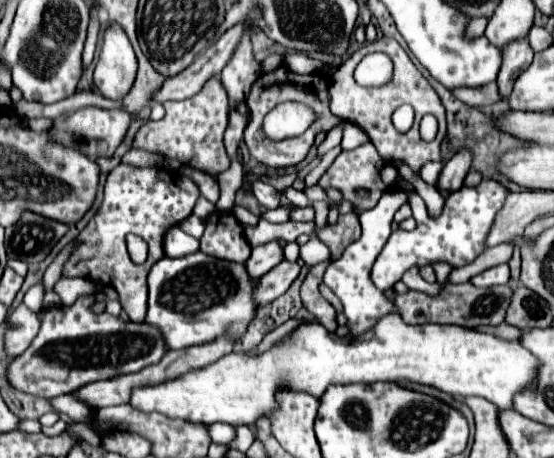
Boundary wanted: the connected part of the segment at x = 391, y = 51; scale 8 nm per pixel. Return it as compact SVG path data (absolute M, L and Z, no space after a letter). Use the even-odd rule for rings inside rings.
M384 38L380 42L364 44L336 72L332 72L332 76L328 80L328 92L330 92L330 110L332 110L332 114L346 120L346 122L352 122L352 124L360 126L362 130L366 130L366 134L370 136L372 144L378 148L378 154L382 154L382 158L390 158L394 162L396 160L406 160L416 176L420 174L420 170L426 162L444 162L444 146L448 142L444 106L442 106L438 94L434 92L434 88L418 72L418 68L412 64L408 54L400 48L400 44L396 40ZM370 52L386 52L390 56L390 60L394 62L394 74L392 74L392 80L388 84L382 84L382 86L360 86L360 84L356 84L354 68ZM402 104L410 104L416 112L414 126L406 134L396 132L396 128L392 126L392 120L390 120L392 112ZM424 114L434 114L438 118L438 124L440 124L438 136L432 142L424 142L420 138L420 132L418 132L420 120L422 120Z

